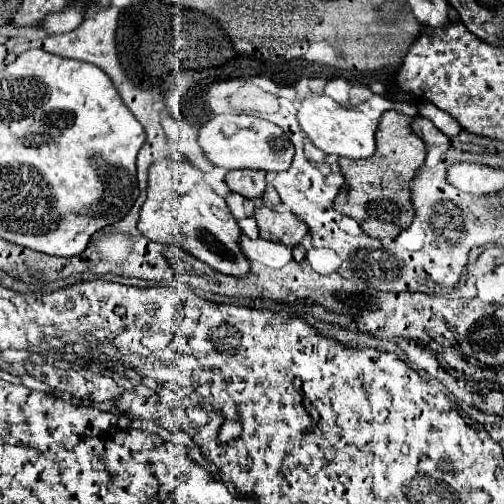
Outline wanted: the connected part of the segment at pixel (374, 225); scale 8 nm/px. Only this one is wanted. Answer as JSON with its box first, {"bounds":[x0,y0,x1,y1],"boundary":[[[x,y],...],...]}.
{"bounds":[335,110,425,238],"boundary":[[[389,110],[381,116],[379,130],[375,132],[377,150],[373,156],[363,160],[339,158],[345,184],[335,198],[335,210],[355,218],[361,224],[363,232],[371,238],[397,238],[399,232],[409,228],[413,222],[409,184],[415,176],[415,170],[425,162],[425,144],[409,124],[409,116]]]}

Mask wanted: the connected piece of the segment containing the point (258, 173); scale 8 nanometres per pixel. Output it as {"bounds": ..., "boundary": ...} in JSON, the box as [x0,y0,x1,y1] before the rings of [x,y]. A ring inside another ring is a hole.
{"bounds":[225,170,265,198],"boundary":[[[231,170],[225,176],[227,186],[245,196],[245,198],[259,198],[265,192],[265,170]]]}

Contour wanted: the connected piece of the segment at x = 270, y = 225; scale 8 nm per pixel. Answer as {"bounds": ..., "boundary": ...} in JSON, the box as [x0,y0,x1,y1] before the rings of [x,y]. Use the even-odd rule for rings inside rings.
{"bounds":[255,208,307,246],"boundary":[[[257,208],[255,220],[259,226],[259,236],[265,240],[281,242],[287,246],[295,246],[307,234],[307,226],[297,220],[295,214],[279,214],[269,208]]]}

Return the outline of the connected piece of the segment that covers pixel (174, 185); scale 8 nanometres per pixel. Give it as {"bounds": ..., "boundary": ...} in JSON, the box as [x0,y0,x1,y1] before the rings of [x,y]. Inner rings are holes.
{"bounds":[137,158,249,276],"boundary":[[[165,158],[165,160],[157,160],[149,166],[149,188],[147,188],[147,200],[141,206],[139,212],[139,222],[137,222],[137,230],[141,234],[145,234],[149,240],[153,242],[163,242],[163,244],[177,244],[179,248],[187,250],[189,254],[193,254],[195,258],[203,260],[205,264],[209,264],[213,270],[221,272],[221,274],[229,274],[229,276],[247,276],[249,272],[249,260],[239,252],[239,226],[235,222],[235,218],[231,216],[225,198],[215,194],[211,186],[207,186],[205,174],[195,168],[193,162],[179,162],[175,158]]]}

